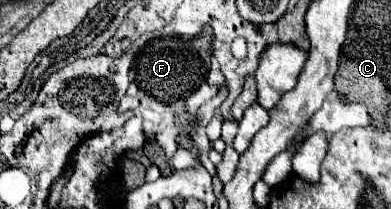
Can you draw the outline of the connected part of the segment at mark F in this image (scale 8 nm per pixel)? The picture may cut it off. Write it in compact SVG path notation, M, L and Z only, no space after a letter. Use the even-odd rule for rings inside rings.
M204 26L204 30L190 40L184 40L180 36L162 36L162 38L150 40L136 52L134 76L136 76L138 88L150 94L158 102L174 104L178 100L186 100L208 78L210 60L212 60L212 52L208 56L208 50L212 50L212 28L210 26ZM182 52L186 56L182 56Z

